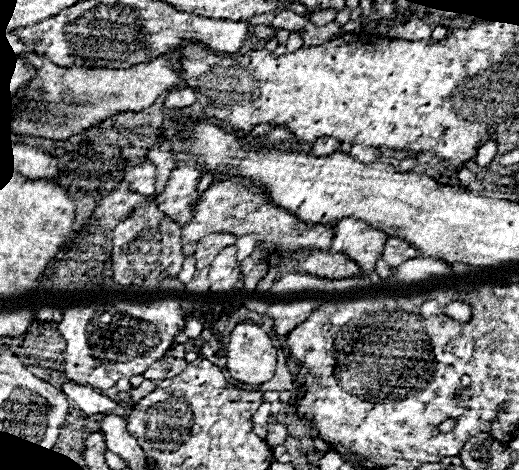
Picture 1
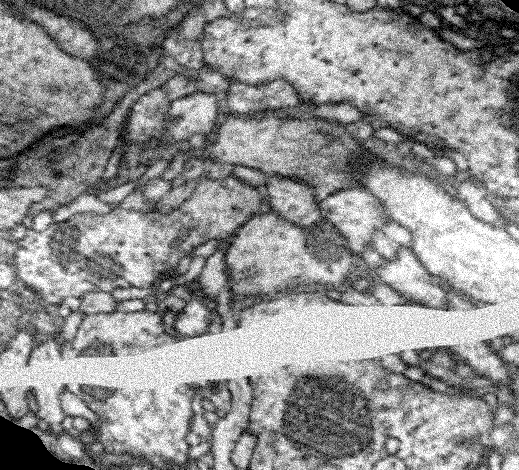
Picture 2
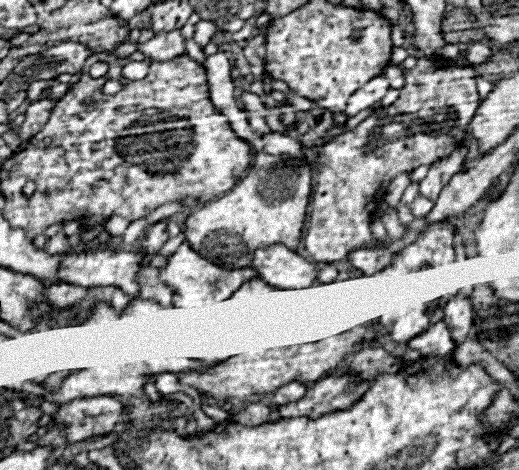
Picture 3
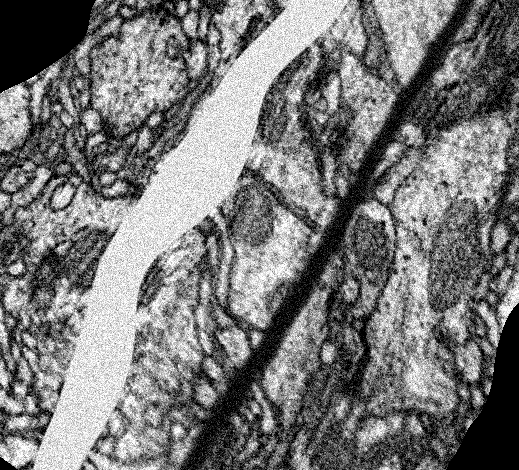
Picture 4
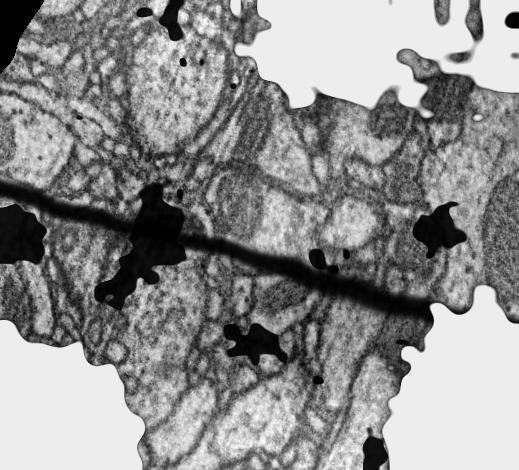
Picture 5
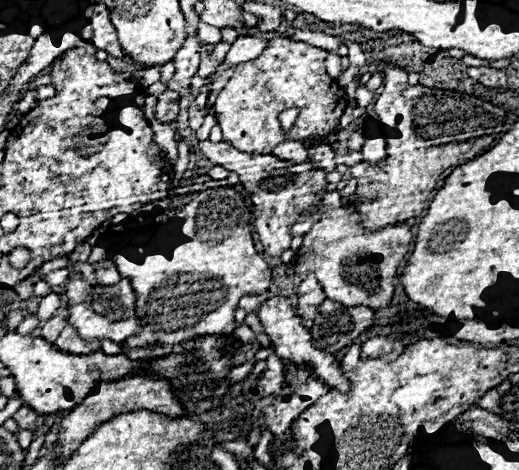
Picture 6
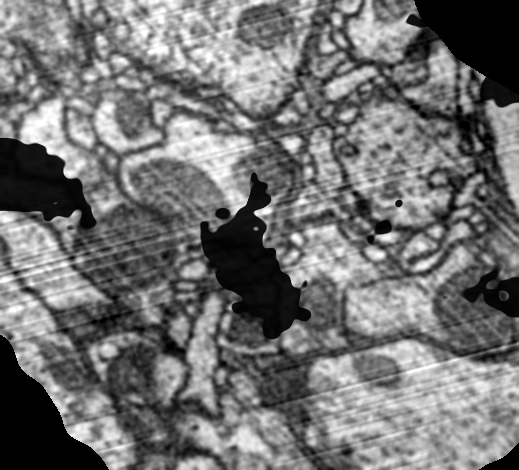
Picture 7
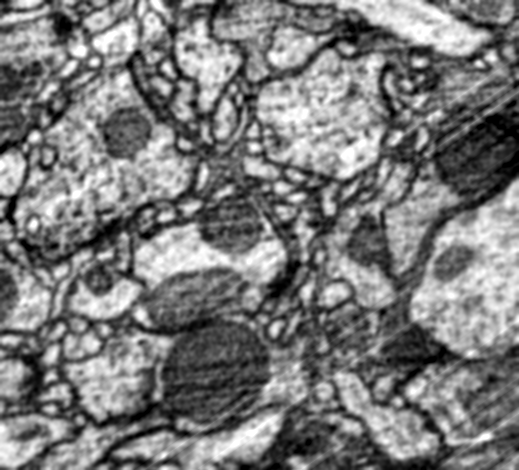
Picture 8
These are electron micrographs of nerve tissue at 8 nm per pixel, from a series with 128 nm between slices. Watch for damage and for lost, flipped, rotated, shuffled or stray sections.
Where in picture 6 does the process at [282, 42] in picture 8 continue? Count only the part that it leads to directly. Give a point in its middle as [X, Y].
[221, 12]

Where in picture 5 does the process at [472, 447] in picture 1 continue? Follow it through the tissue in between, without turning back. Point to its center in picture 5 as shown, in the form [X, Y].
[42, 305]

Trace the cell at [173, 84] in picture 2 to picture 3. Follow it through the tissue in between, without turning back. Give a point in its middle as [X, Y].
[436, 341]

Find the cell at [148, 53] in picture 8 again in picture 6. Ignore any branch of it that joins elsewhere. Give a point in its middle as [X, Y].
[105, 39]

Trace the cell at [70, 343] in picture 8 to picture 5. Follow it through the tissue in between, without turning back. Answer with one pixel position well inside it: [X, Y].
[270, 361]

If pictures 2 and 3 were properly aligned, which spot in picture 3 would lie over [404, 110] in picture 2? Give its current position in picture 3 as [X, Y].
[247, 441]

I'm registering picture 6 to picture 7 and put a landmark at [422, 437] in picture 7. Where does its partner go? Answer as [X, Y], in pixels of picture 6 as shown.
[517, 242]

